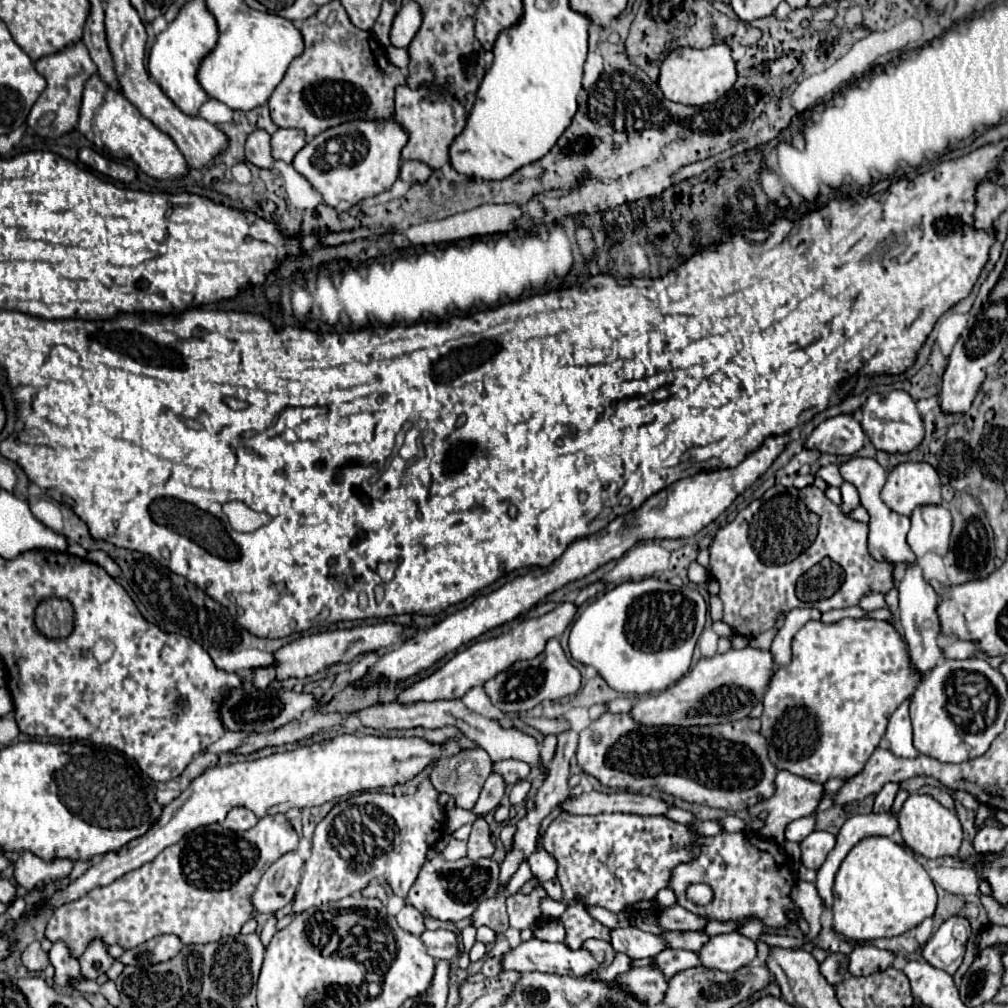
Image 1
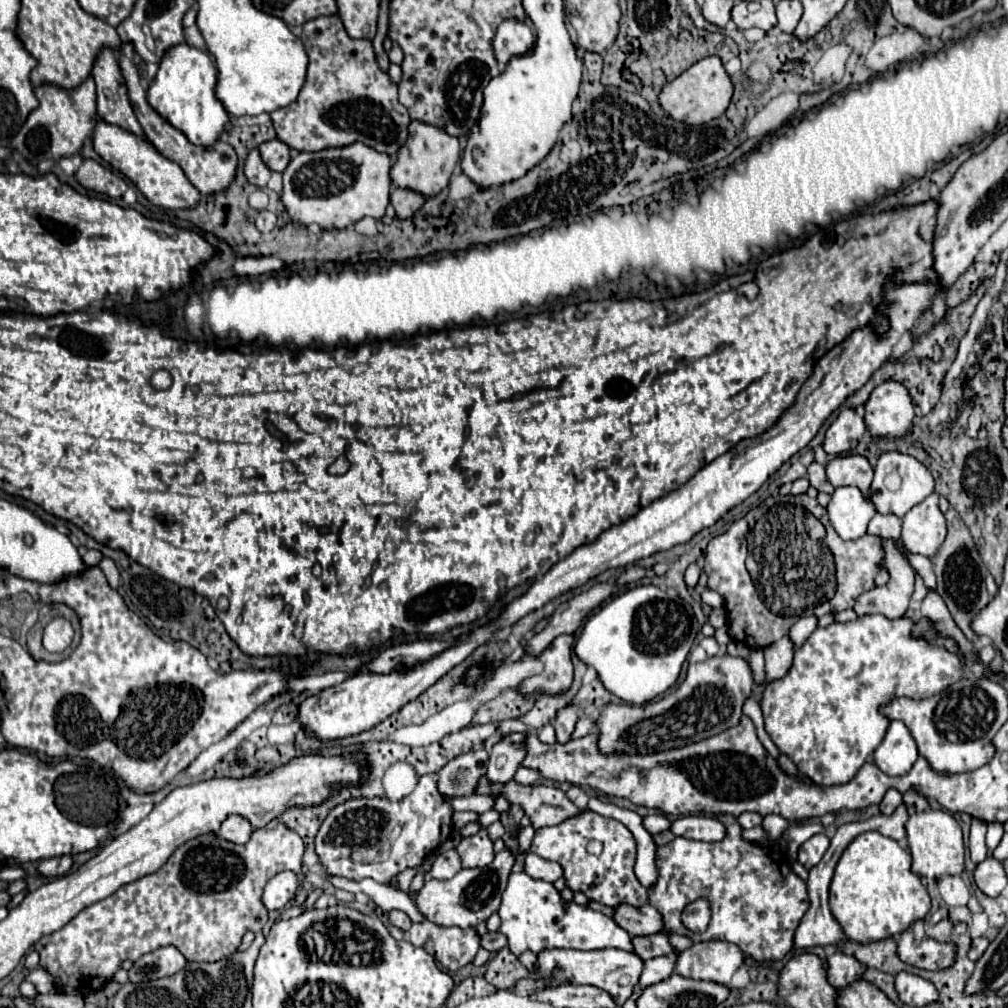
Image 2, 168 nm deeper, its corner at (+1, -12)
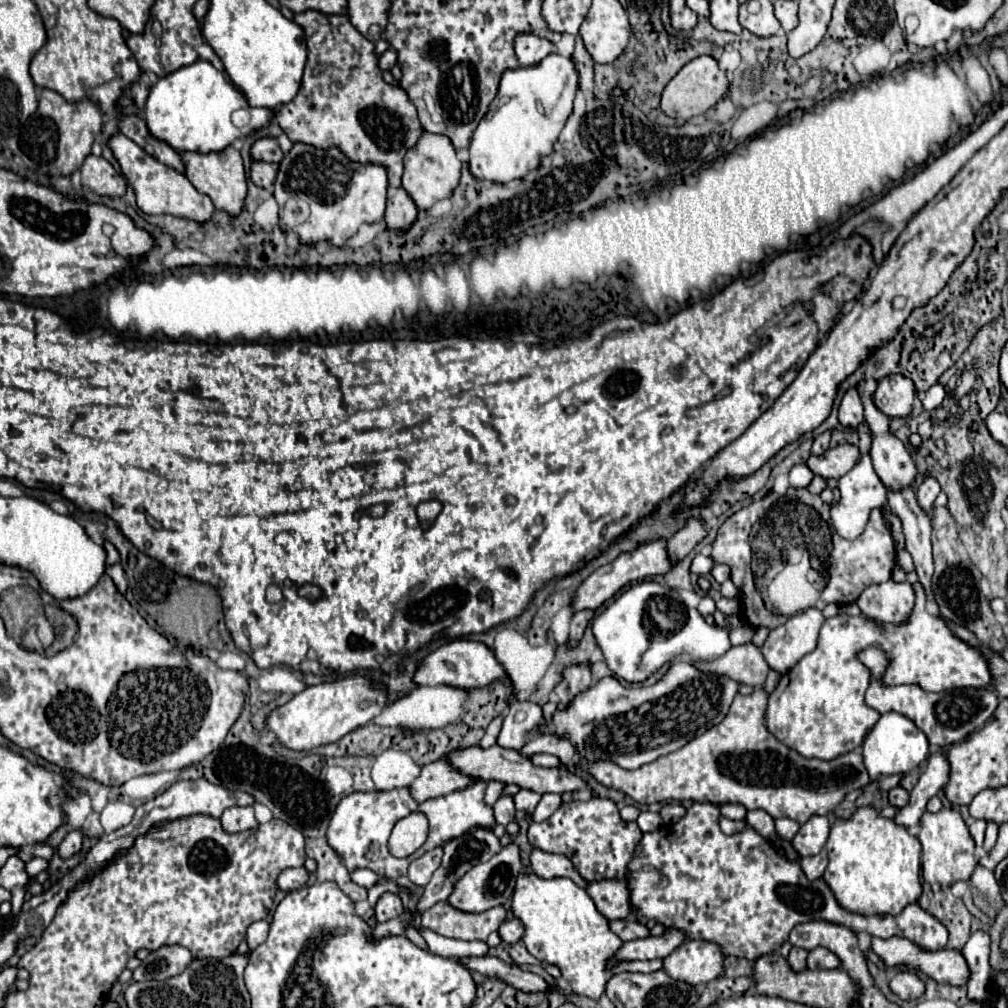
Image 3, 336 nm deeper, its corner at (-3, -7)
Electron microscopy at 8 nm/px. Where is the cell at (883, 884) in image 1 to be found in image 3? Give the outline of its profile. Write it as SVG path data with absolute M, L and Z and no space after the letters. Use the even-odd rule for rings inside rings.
M872 806L858 808L850 820L834 820L826 848L830 862L824 872L824 880L830 884L834 896L838 896L838 904L848 912L858 912L862 916L896 916L906 908L906 904L920 900L922 884L918 838L910 836L906 828L892 820L878 816Z

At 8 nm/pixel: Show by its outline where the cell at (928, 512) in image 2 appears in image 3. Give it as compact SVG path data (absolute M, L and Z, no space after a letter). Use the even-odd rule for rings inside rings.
M926 478L916 490L916 500L928 518L934 516L934 502L936 502L938 494L940 494L940 486L934 478Z

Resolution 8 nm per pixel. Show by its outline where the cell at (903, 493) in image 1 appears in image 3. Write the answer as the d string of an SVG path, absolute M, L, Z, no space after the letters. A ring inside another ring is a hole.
M864 400L864 418L872 430L870 458L882 484L894 492L914 486L918 478L918 466L910 450L888 432L890 418L882 414L872 400Z

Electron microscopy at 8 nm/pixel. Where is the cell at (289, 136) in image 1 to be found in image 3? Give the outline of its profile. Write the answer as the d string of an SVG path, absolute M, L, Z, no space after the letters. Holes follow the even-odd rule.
M268 136L268 138L258 138L252 146L252 160L264 160L264 162L274 162L278 164L282 160L282 150L276 138Z

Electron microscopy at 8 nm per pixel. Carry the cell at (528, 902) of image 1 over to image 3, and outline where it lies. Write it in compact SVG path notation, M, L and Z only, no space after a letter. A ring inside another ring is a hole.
M532 870L530 872L520 872L516 888L514 888L514 896L512 896L512 906L510 906L512 914L522 920L524 924L524 936L522 942L526 946L526 950L546 962L546 964L556 964L562 972L562 978L572 986L572 990L576 994L588 996L598 1000L604 990L606 990L606 980L610 980L610 972L606 972L606 960L612 958L614 954L614 942L622 942L614 932L610 932L610 924L608 920L596 910L594 900L590 900L588 892L578 888L570 878L540 878L536 876Z

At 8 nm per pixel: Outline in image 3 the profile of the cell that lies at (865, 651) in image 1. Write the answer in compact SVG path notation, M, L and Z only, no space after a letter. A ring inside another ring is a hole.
M914 584L914 588L916 606L900 626L882 624L864 614L840 614L824 622L816 650L782 674L778 686L768 696L766 726L770 734L806 758L834 760L834 756L860 748L862 740L866 740L868 732L880 720L880 714L864 702L872 676L858 660L858 652L870 646L880 646L888 654L888 666L882 676L882 684L886 686L916 684L926 692L990 686L990 672L982 654L958 640L938 616L928 614L924 610L924 588L920 584Z

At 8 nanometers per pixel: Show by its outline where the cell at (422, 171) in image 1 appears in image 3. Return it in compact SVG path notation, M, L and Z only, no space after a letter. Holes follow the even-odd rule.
M400 186L388 196L388 206L386 206L386 224L388 228L410 228L410 224L418 216L418 206L414 200L408 196L408 192Z

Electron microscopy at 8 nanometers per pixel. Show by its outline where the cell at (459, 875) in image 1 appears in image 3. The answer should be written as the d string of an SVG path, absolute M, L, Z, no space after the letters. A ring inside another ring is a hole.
M510 842L488 862L476 864L470 872L466 872L466 876L462 876L462 880L458 880L458 884L454 884L454 892L450 894L448 904L452 908L458 908L460 912L474 912L474 914L486 912L496 906L504 906L512 898L516 876L520 870L522 870L520 848L514 842Z

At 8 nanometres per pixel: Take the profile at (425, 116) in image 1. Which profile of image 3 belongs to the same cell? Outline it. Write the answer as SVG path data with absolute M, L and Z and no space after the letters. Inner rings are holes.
M422 132L416 146L410 148L404 156L402 188L410 194L410 198L416 202L420 210L428 210L436 200L448 198L452 194L452 190L458 186L460 180L460 168L462 162L458 160L456 148L452 146L452 140L448 136Z

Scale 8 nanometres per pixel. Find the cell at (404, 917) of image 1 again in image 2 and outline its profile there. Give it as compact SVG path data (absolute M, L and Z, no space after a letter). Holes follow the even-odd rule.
M398 909L388 911L388 921L390 921L390 925L400 927L402 931L408 931L408 929L410 929L410 925L412 925L410 917L408 917L404 911L398 911Z

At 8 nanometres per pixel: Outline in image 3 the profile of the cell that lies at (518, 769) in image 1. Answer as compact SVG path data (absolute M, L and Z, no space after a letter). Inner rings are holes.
M534 754L530 760L532 760L534 766L542 766L542 768L556 768L556 766L560 766L560 760L556 756L552 756L552 754Z

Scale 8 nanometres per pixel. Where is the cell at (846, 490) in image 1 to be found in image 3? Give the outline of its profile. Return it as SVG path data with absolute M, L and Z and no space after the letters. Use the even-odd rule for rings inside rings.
M862 454L858 464L838 480L838 488L840 488L840 500L830 506L832 526L842 538L854 540L864 532L870 512L874 508L882 508L886 504L886 488L884 488L884 484L880 482L880 478L876 476L876 472L872 468L870 454Z

